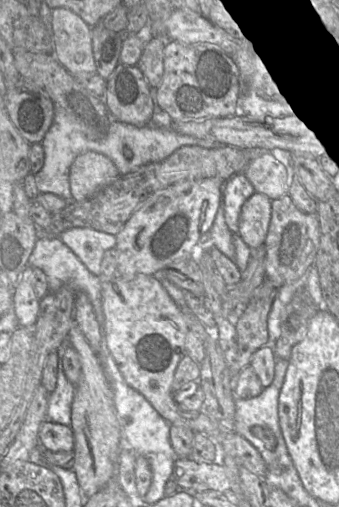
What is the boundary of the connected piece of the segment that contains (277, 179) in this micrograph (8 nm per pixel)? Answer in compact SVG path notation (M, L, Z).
M279 148L257 150L257 157L252 159L248 164L248 168L251 170L251 172L249 172L249 179L252 182L256 192L264 193L272 200L277 199L278 197L281 197L282 195L288 192L293 181L294 168L292 165L292 158L290 157L290 154L288 152L283 151Z

